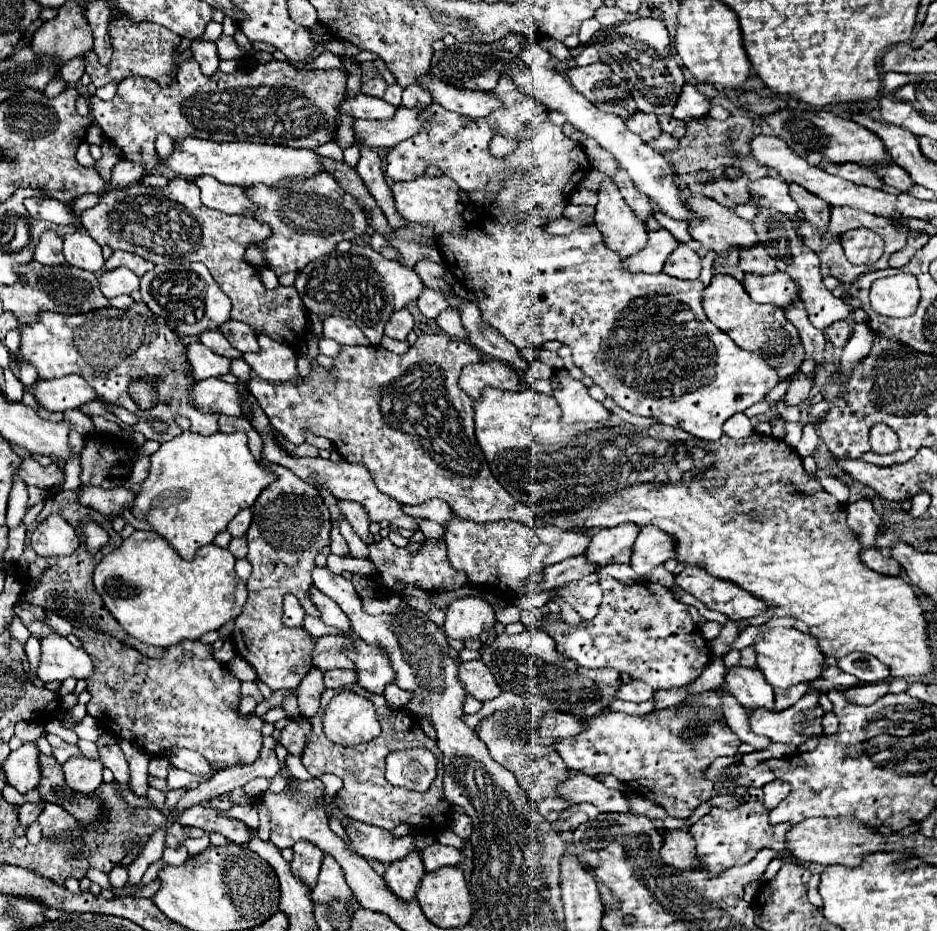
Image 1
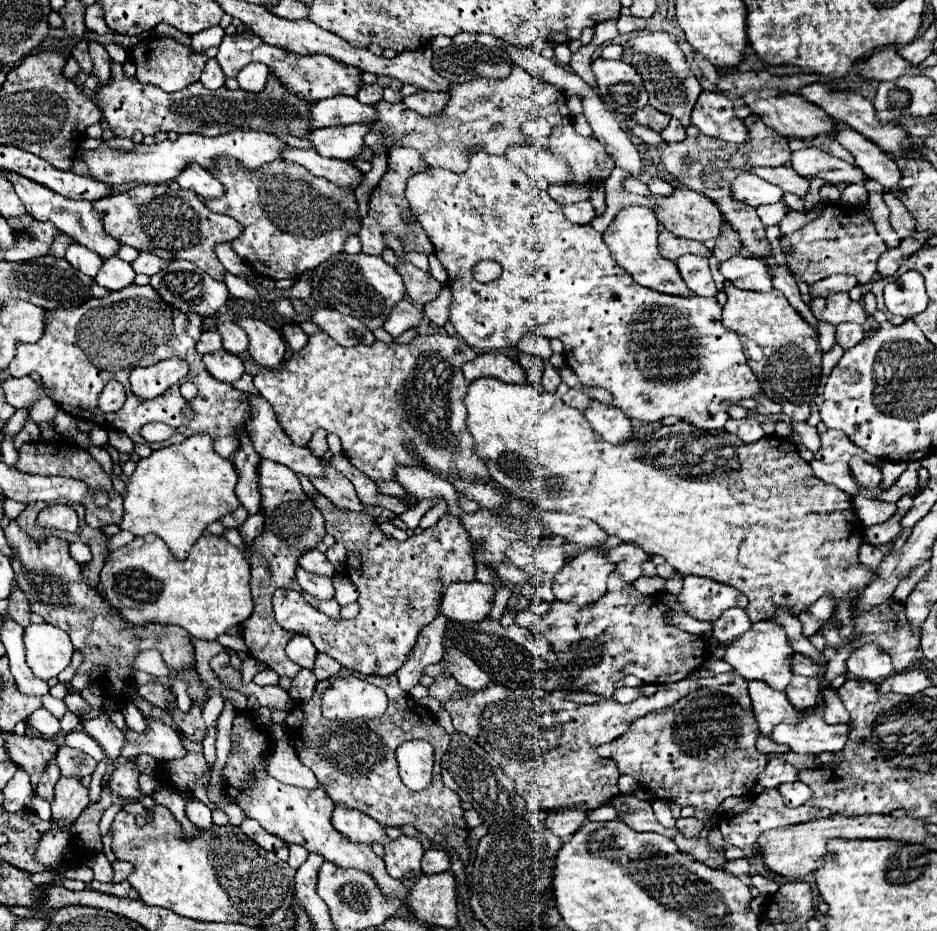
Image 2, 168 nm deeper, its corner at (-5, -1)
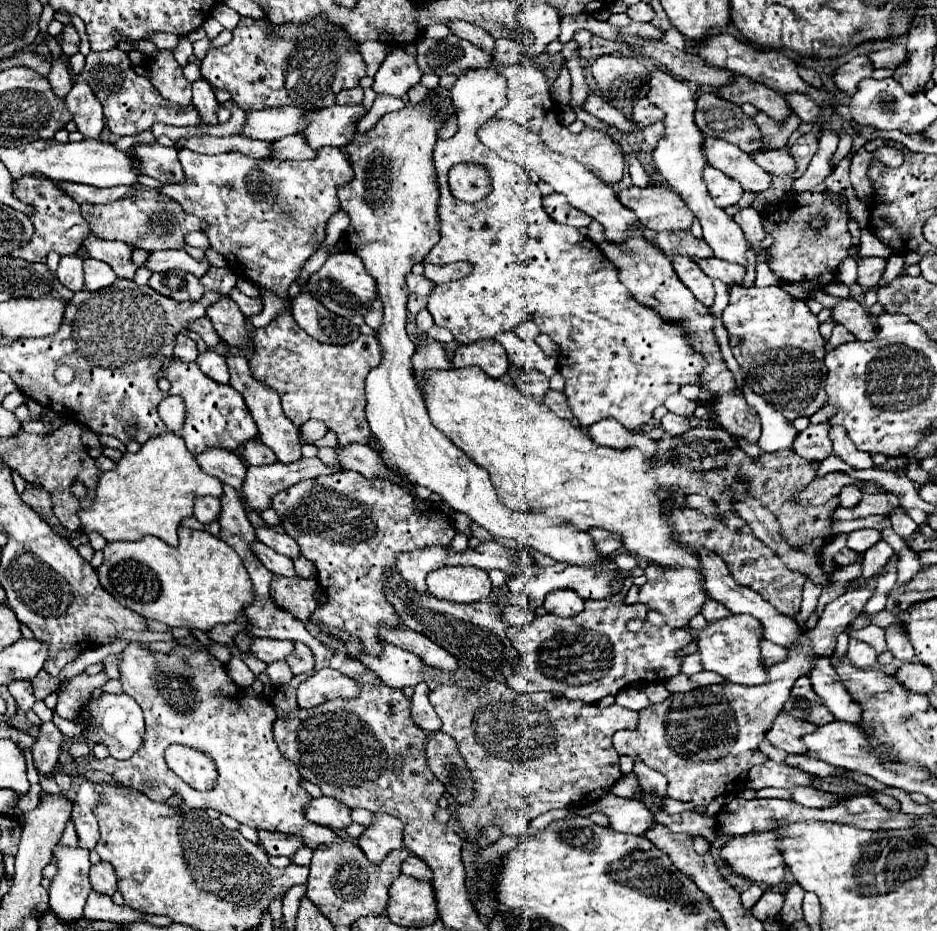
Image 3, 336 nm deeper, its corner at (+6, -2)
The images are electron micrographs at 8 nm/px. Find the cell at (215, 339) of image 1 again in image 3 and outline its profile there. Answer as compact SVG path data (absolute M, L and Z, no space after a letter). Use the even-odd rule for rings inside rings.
M181 332L177 336L177 344L175 344L175 356L181 358L181 360L197 360L199 352L197 352L197 344L187 336L187 332Z

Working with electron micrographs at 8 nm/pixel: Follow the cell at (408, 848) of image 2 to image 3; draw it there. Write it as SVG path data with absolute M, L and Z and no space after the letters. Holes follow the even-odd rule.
M375 814L375 822L359 836L359 846L371 864L379 864L391 850L403 848L403 824L389 814Z

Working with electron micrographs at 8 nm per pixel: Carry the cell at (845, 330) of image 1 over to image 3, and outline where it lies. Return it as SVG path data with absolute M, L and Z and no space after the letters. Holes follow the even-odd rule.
M835 324L835 328L833 328L833 334L831 334L831 346L835 348L835 346L839 346L839 344L845 344L845 342L851 342L851 340L855 340L855 336L847 330L847 328L843 328L841 324Z

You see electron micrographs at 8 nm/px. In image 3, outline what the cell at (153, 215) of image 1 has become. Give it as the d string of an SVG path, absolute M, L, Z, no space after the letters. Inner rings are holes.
M137 190L135 194L129 194L117 202L111 204L83 204L81 206L83 218L89 222L91 232L105 240L121 240L129 244L131 248L141 248L147 252L157 250L169 250L169 248L185 248L185 236L189 232L205 232L209 224L205 220L199 220L197 216L189 216L183 212L175 200L169 200L169 196L157 192L157 190Z

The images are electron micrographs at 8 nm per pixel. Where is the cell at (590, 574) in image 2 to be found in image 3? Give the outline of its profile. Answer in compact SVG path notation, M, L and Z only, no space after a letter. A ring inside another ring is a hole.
M557 590L557 592L549 592L549 596L545 596L545 610L557 616L573 616L579 614L583 610L583 600L569 590Z

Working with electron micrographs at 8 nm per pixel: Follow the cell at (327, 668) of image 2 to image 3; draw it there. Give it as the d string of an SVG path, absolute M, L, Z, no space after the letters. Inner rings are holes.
M295 642L295 652L287 658L287 664L295 674L309 674L313 670L313 652L305 644Z

